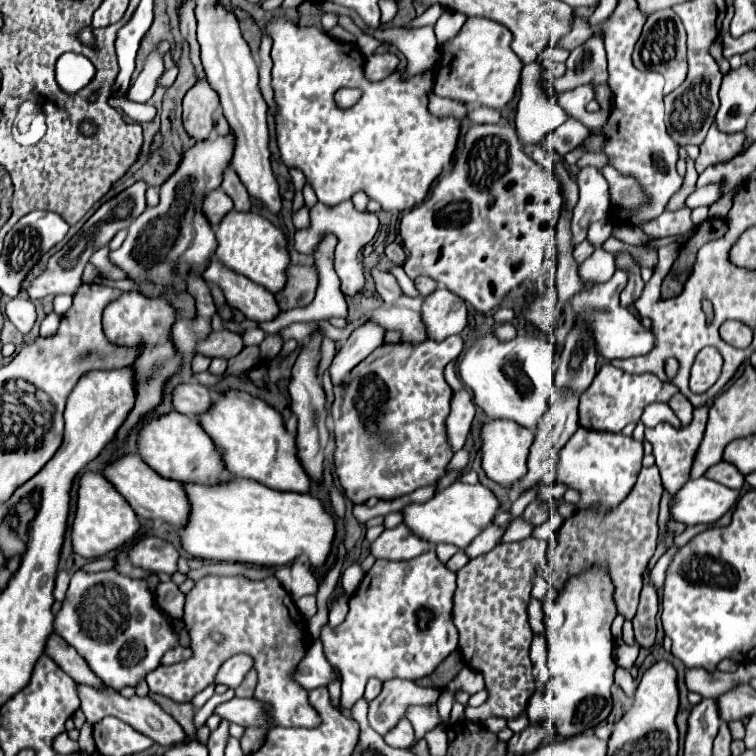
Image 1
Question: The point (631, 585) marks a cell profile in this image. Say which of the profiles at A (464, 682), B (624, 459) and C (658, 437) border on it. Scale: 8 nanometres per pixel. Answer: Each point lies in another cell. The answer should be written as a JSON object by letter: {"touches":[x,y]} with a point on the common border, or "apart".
{"A":"apart","B":{"touches":[618,504]},"C":{"touches":[659,475]}}

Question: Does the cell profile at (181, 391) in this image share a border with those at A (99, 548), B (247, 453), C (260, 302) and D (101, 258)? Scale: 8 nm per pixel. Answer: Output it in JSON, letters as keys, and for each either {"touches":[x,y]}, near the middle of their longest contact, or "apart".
{"A":"apart","B":{"touches":[206,410]},"C":"apart","D":"apart"}

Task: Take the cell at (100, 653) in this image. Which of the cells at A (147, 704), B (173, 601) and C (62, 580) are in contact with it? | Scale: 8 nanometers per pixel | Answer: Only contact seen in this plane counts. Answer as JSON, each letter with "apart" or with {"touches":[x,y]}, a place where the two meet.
{"A":{"touches":[111,687]},"B":{"touches":[159,609]},"C":{"touches":[68,587]}}

